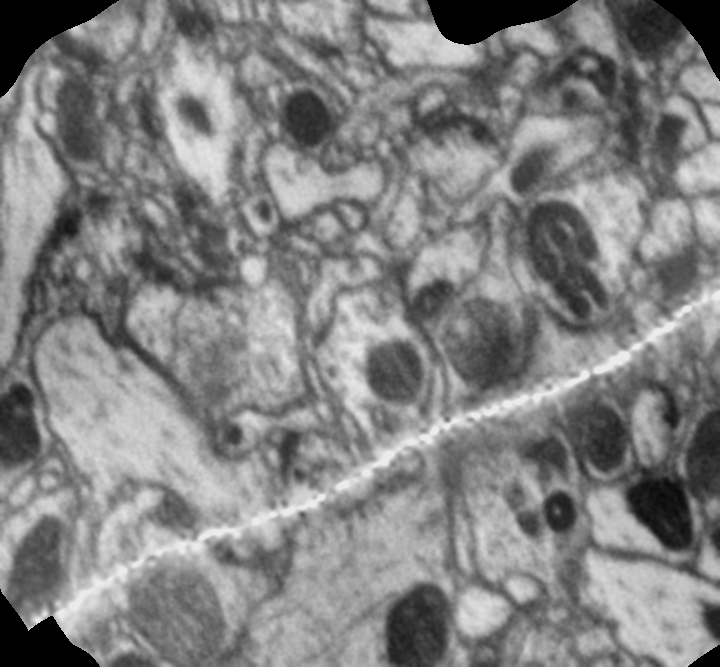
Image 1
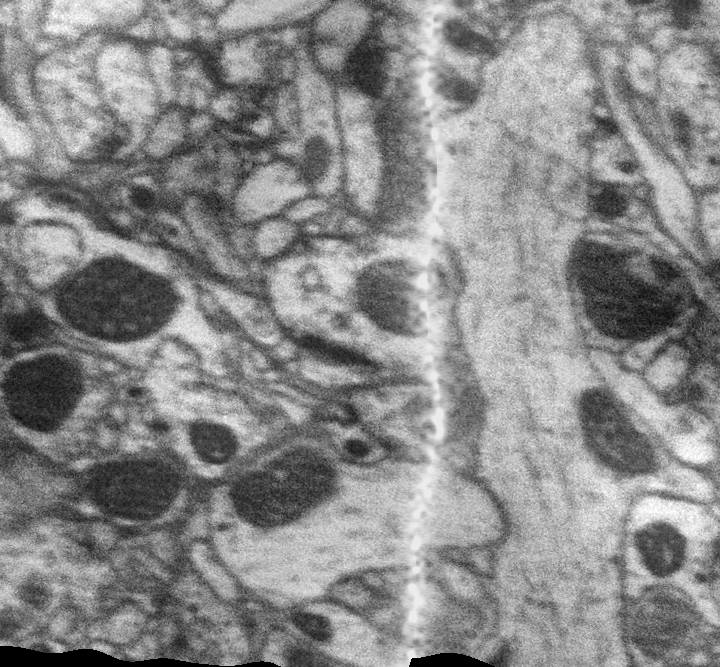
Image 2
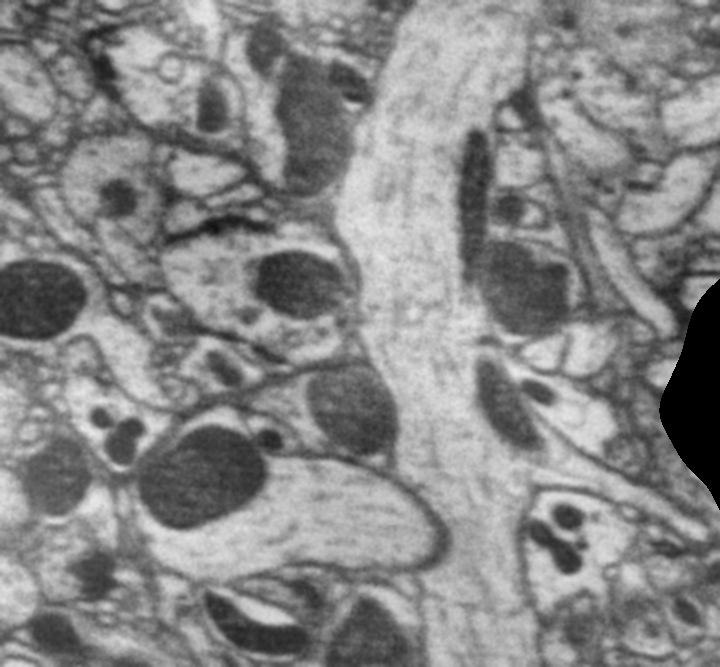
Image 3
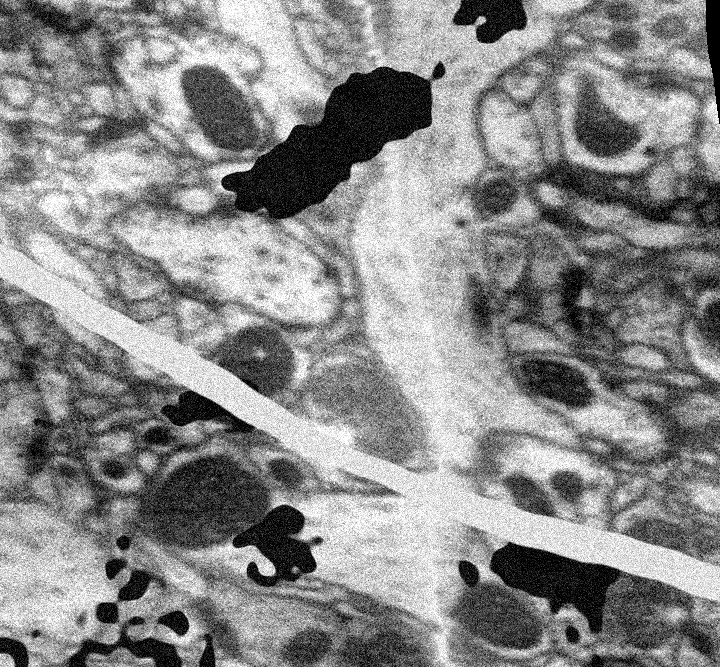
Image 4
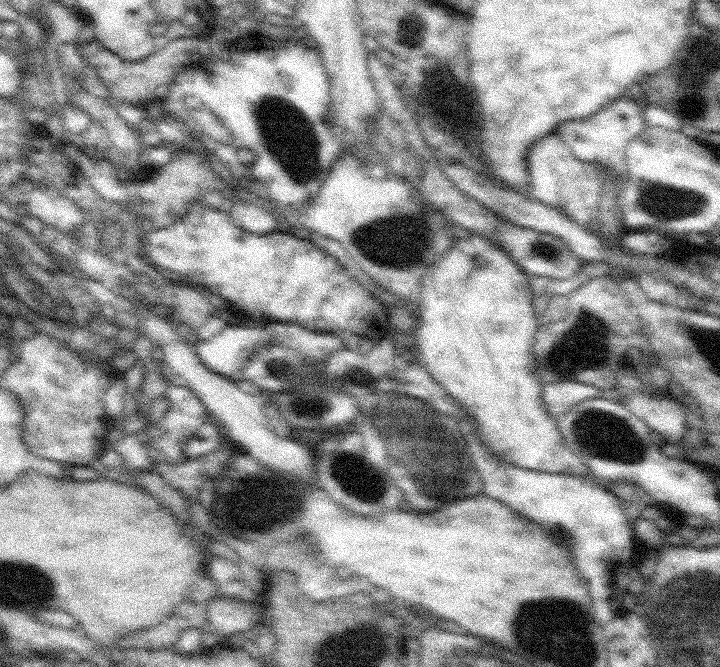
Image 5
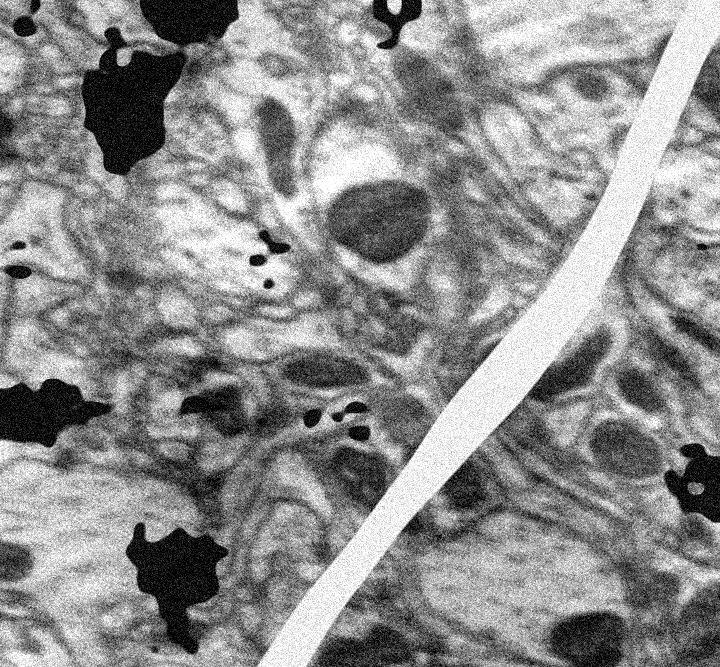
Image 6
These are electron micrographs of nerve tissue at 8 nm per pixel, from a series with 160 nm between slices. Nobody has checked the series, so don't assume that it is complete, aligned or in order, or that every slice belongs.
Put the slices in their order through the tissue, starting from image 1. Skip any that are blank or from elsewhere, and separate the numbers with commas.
1, 2, 3, 4, 5, 6

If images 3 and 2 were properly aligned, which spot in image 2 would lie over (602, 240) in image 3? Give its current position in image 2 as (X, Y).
(699, 242)

